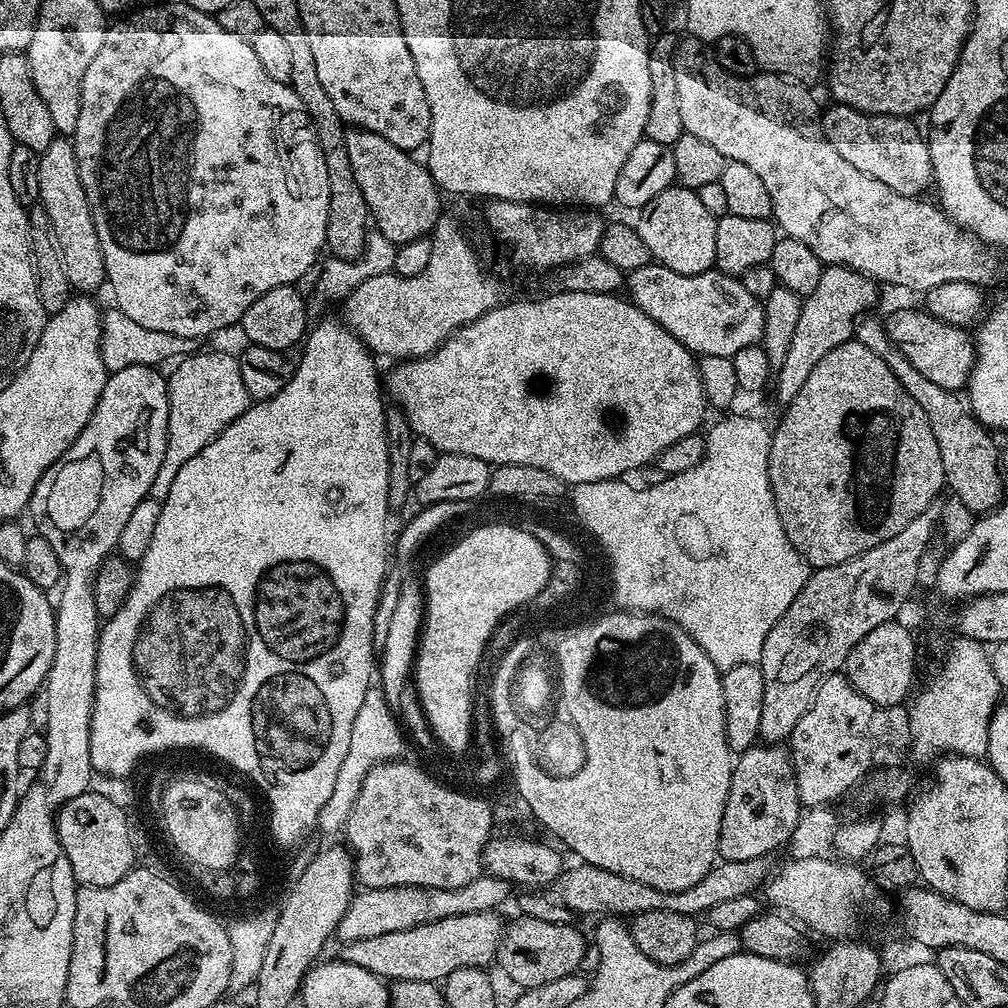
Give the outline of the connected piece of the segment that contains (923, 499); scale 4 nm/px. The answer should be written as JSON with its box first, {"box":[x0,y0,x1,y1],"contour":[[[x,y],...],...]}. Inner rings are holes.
{"box":[768,338,945,569],"contour":[[[855,338],[830,350],[830,354],[826,354],[826,358],[822,358],[822,362],[814,366],[802,390],[794,394],[794,398],[783,411],[784,417],[781,418],[780,425],[772,432],[768,477],[772,487],[774,506],[782,522],[782,530],[786,530],[786,538],[790,538],[790,546],[794,546],[794,550],[798,550],[798,554],[813,569],[838,566],[839,563],[860,556],[863,552],[878,546],[879,543],[893,538],[911,519],[922,514],[927,506],[945,491],[942,454],[938,454],[938,441],[934,438],[934,430],[930,430],[930,418],[926,418],[926,410],[922,410],[922,406],[918,406],[918,402],[914,402],[910,394],[906,394],[898,378],[894,378],[890,366],[886,366],[886,362],[882,362],[882,358],[874,354],[874,350],[866,350],[866,346],[862,346]]]}

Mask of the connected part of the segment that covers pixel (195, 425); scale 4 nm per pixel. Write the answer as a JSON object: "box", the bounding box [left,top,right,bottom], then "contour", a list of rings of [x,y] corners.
{"box":[149,350,253,501],"contour":[[[201,350],[185,356],[167,373],[168,381],[168,437],[166,438],[166,454],[162,458],[162,466],[158,466],[158,475],[154,478],[154,486],[150,486],[149,497],[153,500],[164,501],[166,494],[170,494],[170,486],[174,483],[178,470],[198,454],[198,450],[203,450],[205,446],[210,446],[234,418],[238,418],[248,409],[248,405],[253,403],[251,394],[242,383],[242,370],[240,361],[235,355],[228,352],[207,352]]]}

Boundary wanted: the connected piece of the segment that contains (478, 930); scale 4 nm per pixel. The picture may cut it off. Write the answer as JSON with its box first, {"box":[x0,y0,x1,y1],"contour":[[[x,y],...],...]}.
{"box":[347,911,505,982],"contour":[[[495,911],[454,914],[454,918],[438,918],[433,924],[414,926],[410,930],[398,930],[394,934],[377,934],[375,938],[362,938],[347,949],[347,959],[354,966],[362,966],[385,982],[413,980],[414,982],[442,982],[454,970],[484,968],[496,958],[500,939],[504,936],[505,921],[500,921]]]}

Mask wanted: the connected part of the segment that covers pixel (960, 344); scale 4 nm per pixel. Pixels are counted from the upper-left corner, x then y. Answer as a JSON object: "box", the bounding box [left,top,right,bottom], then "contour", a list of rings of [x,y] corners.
{"box":[884,308,976,393],"contour":[[[900,308],[886,316],[884,329],[890,342],[894,342],[894,346],[910,358],[910,366],[915,366],[930,382],[959,393],[967,385],[976,358],[973,337],[965,329],[950,326],[916,308]]]}

